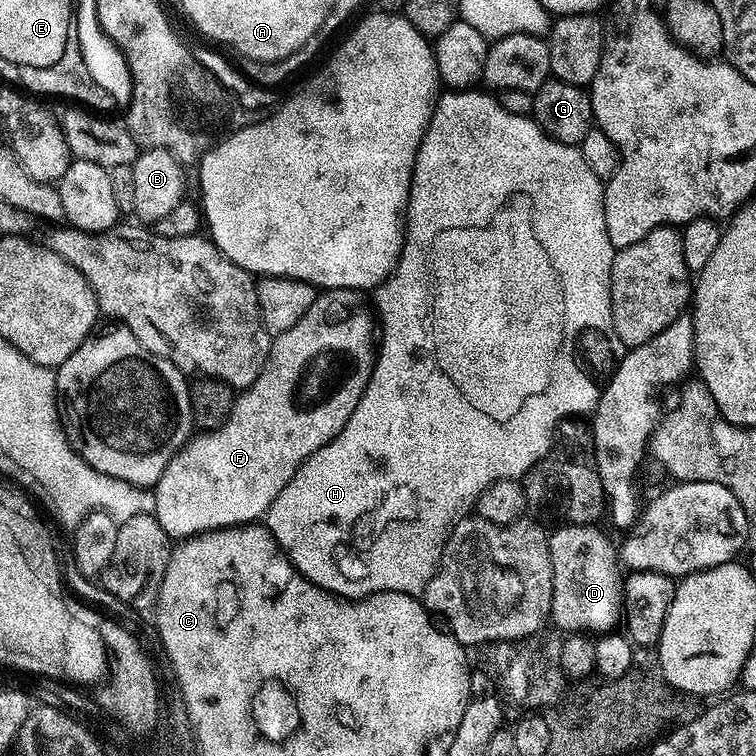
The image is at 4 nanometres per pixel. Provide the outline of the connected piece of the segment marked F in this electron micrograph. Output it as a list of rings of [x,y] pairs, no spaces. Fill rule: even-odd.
[[[330,288],[321,291],[316,297],[314,306],[310,306],[310,310],[306,310],[306,314],[302,314],[302,318],[298,318],[298,322],[294,322],[294,326],[290,326],[290,330],[275,333],[266,366],[251,387],[243,389],[237,395],[228,421],[213,432],[201,431],[199,434],[193,435],[192,439],[181,449],[179,455],[170,462],[170,466],[164,471],[159,483],[154,486],[156,497],[154,515],[162,526],[162,530],[166,530],[166,534],[173,541],[183,542],[191,537],[200,536],[203,532],[217,532],[219,528],[239,528],[242,524],[259,521],[267,513],[274,498],[278,498],[278,494],[282,494],[282,486],[286,486],[286,482],[290,482],[290,478],[294,478],[298,466],[302,466],[302,462],[306,462],[306,458],[310,458],[310,454],[314,454],[314,450],[326,446],[326,442],[330,442],[340,433],[342,426],[346,426],[350,414],[354,414],[354,406],[358,406],[358,398],[362,398],[362,394],[366,390],[366,382],[372,376],[372,367],[376,365],[378,351],[377,345],[374,343],[374,312],[369,301],[368,304],[364,301],[364,296],[363,291],[355,288]]]

